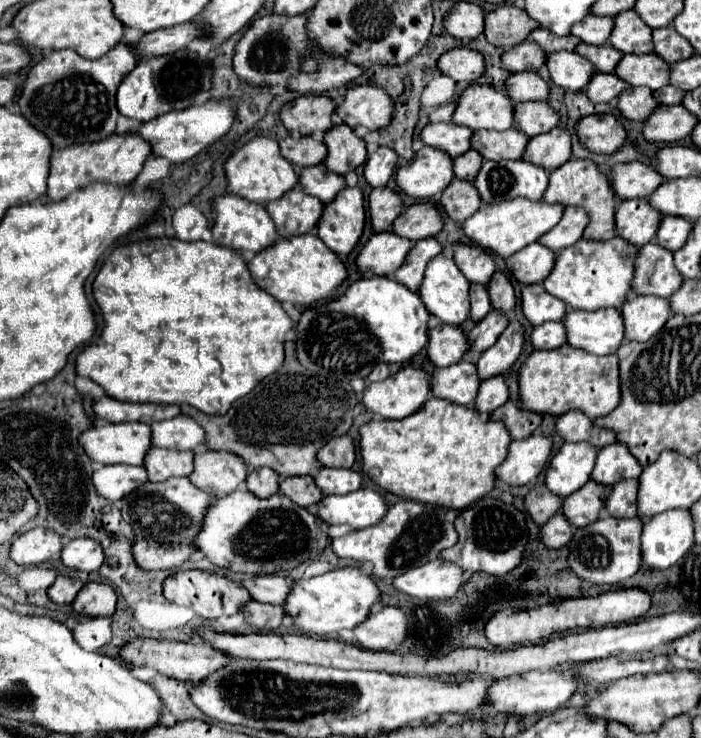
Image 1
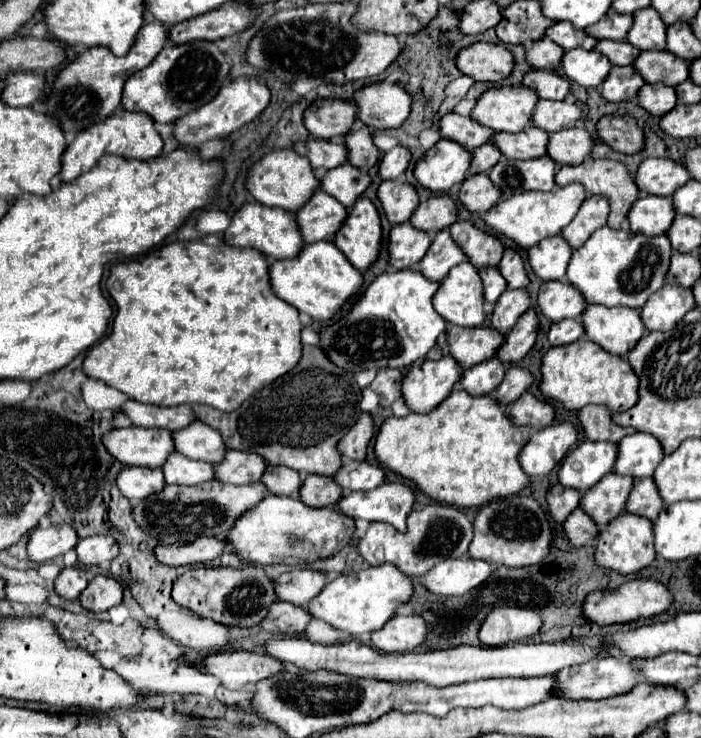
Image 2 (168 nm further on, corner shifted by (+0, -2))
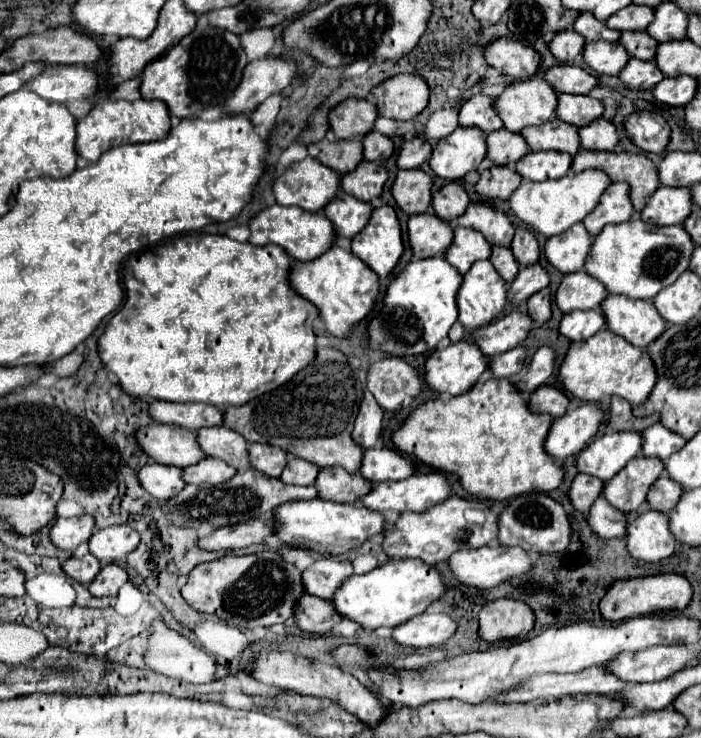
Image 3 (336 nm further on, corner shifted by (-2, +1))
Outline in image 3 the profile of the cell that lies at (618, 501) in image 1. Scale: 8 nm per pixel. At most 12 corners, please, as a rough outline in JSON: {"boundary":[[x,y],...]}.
{"boundary":[[661,475],[647,493],[651,509],[667,513],[683,489]]}

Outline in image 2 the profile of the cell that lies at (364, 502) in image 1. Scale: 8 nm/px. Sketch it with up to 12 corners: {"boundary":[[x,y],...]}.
{"boundary":[[403,482],[339,500],[345,516],[403,530],[415,490]]}

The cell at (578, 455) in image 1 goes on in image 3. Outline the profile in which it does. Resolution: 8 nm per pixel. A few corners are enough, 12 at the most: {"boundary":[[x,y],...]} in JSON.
{"boundary":[[609,431],[577,455],[605,483],[639,453],[641,433]]}

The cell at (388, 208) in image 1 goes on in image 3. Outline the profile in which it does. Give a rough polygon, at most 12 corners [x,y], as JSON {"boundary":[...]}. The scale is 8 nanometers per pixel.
{"boundary":[[421,169],[399,171],[391,193],[403,213],[425,213],[433,179]]}

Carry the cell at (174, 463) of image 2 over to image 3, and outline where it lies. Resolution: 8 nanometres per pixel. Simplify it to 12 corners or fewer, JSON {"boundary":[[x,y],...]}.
{"boundary":[[205,457],[183,469],[183,481],[217,485],[237,471]]}

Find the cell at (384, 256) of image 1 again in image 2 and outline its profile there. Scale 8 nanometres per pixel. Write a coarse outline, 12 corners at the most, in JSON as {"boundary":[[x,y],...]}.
{"boundary":[[411,222],[389,234],[391,266],[417,268],[431,246],[431,236]]}

